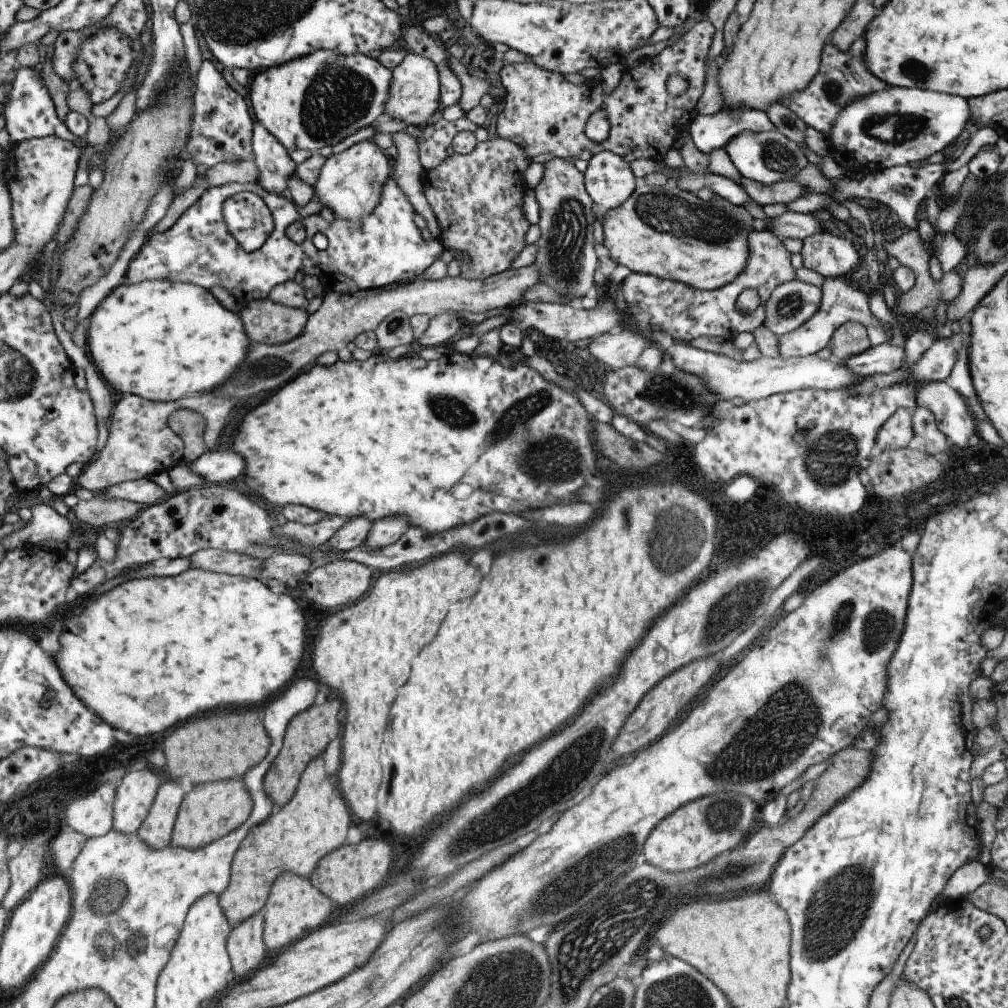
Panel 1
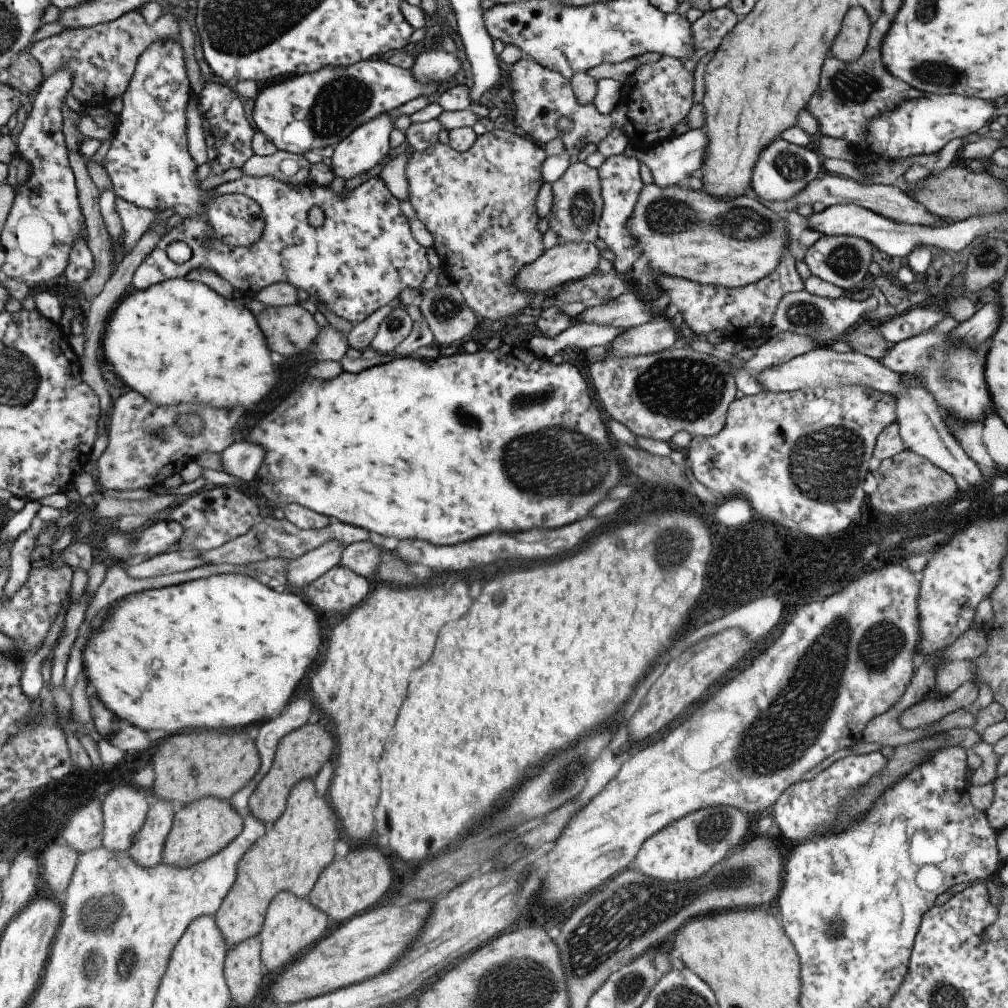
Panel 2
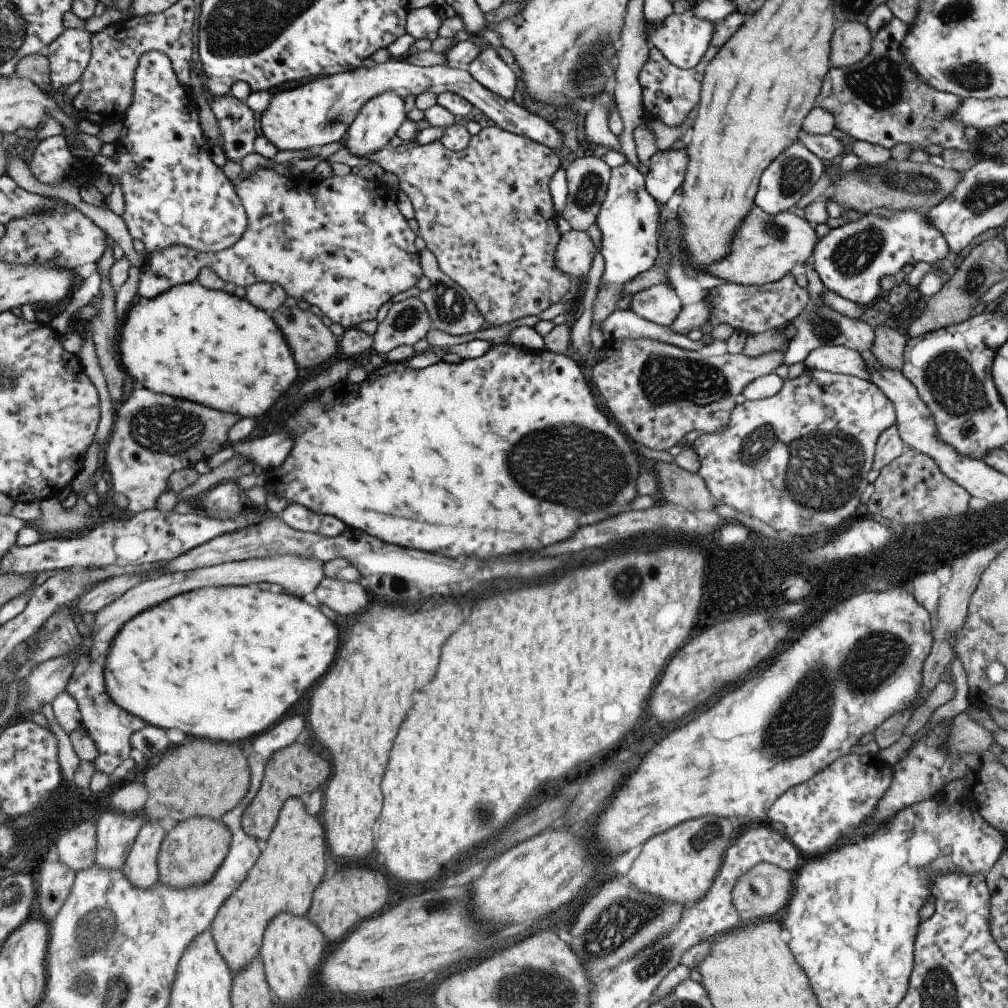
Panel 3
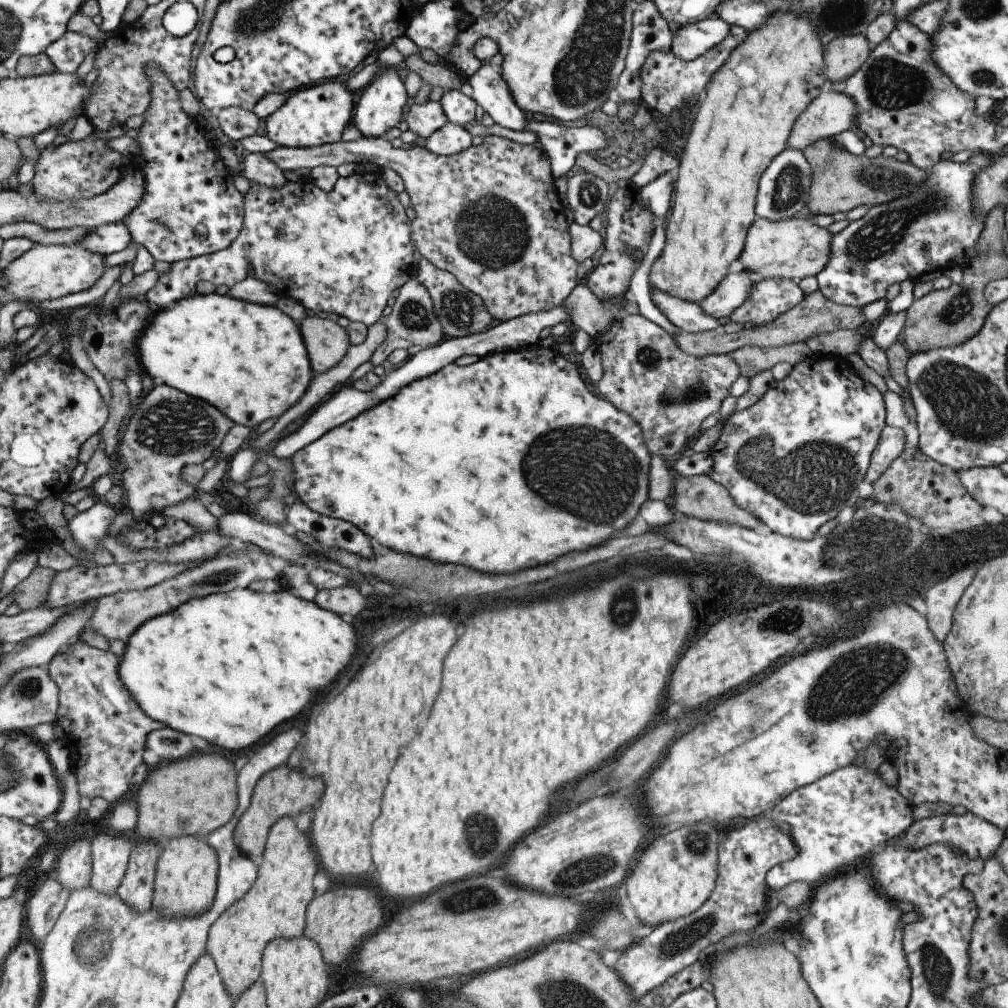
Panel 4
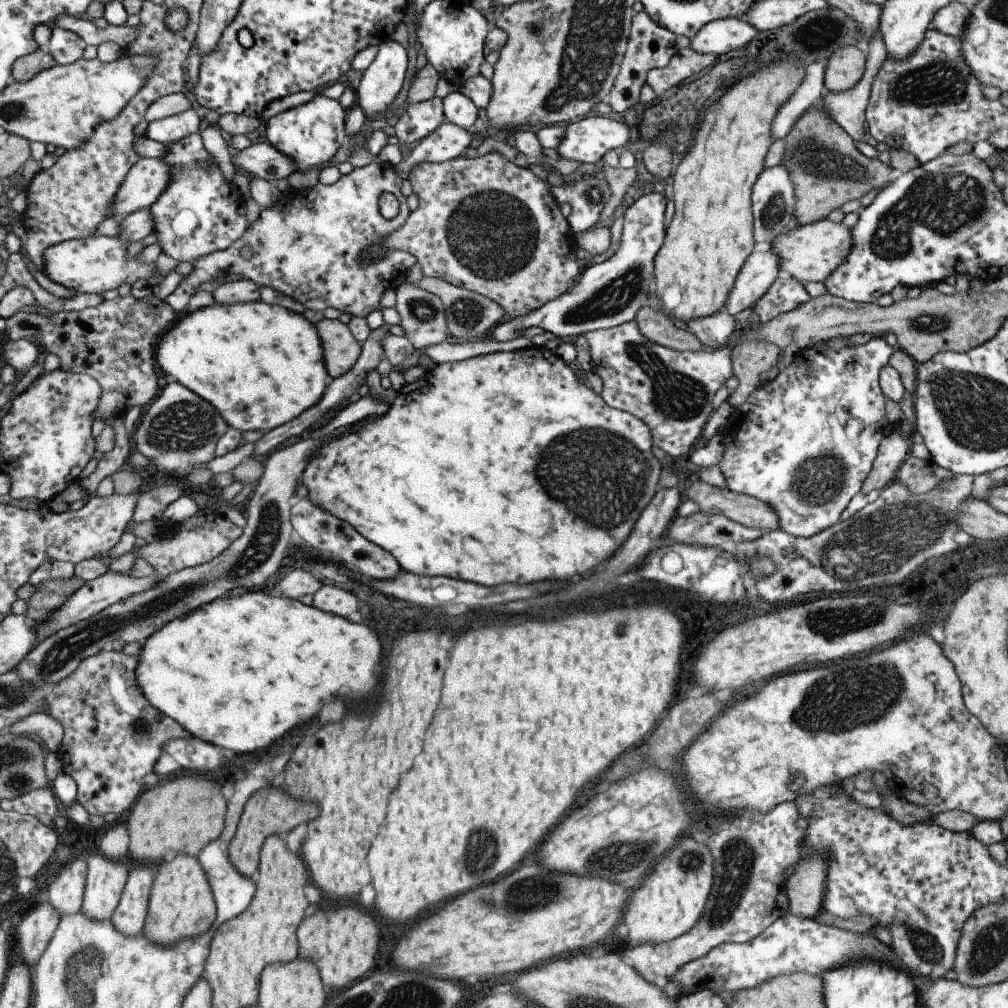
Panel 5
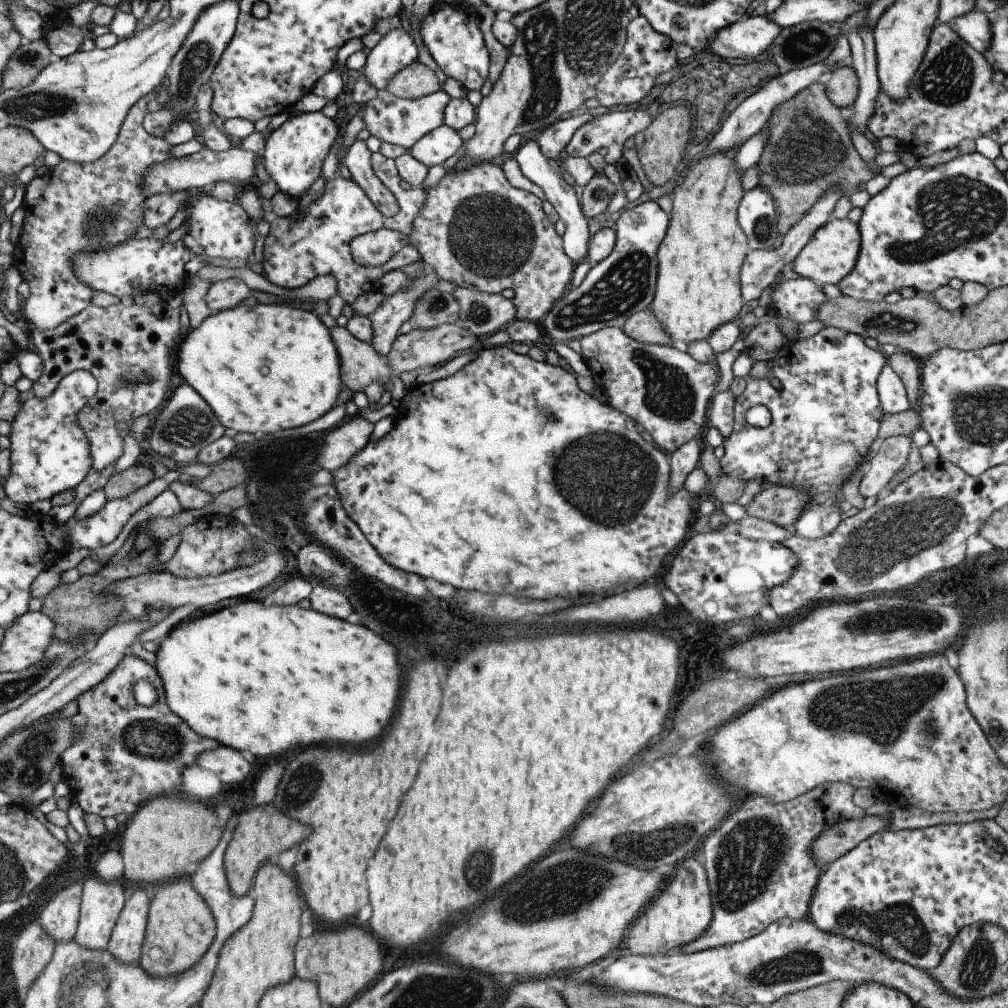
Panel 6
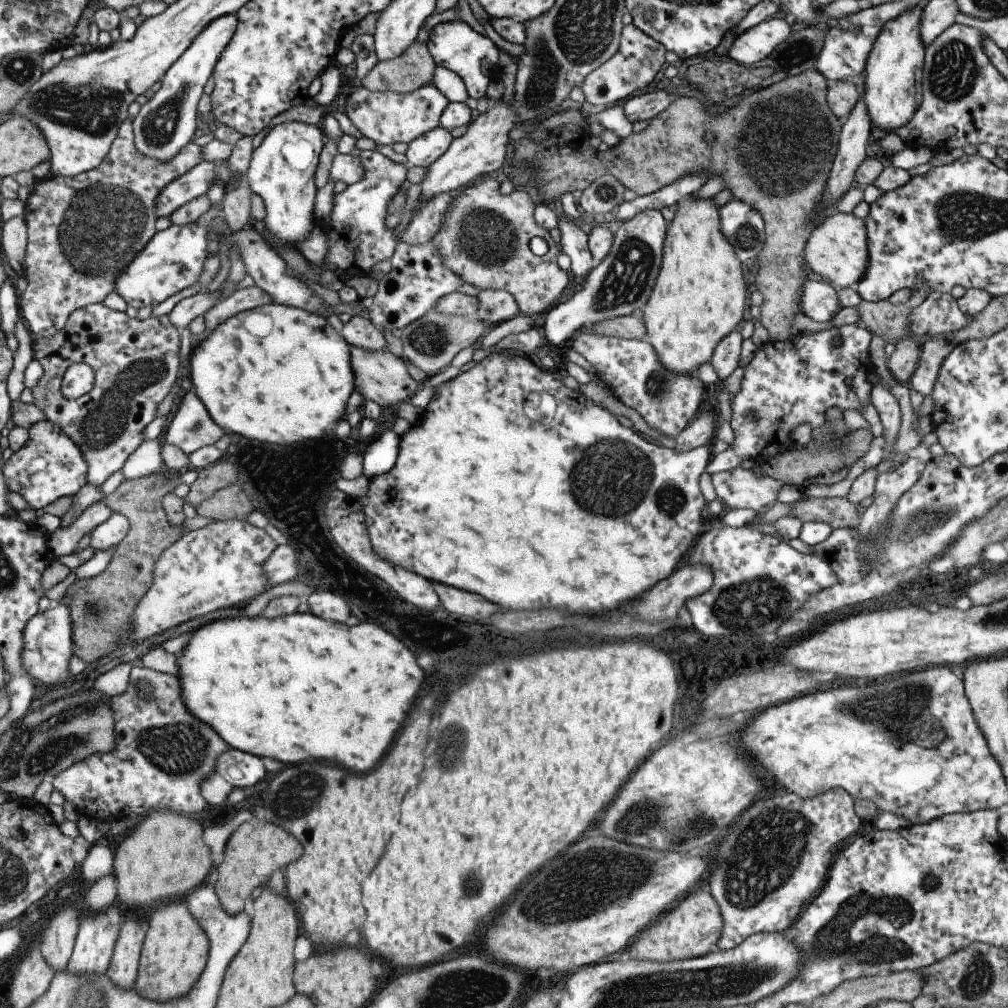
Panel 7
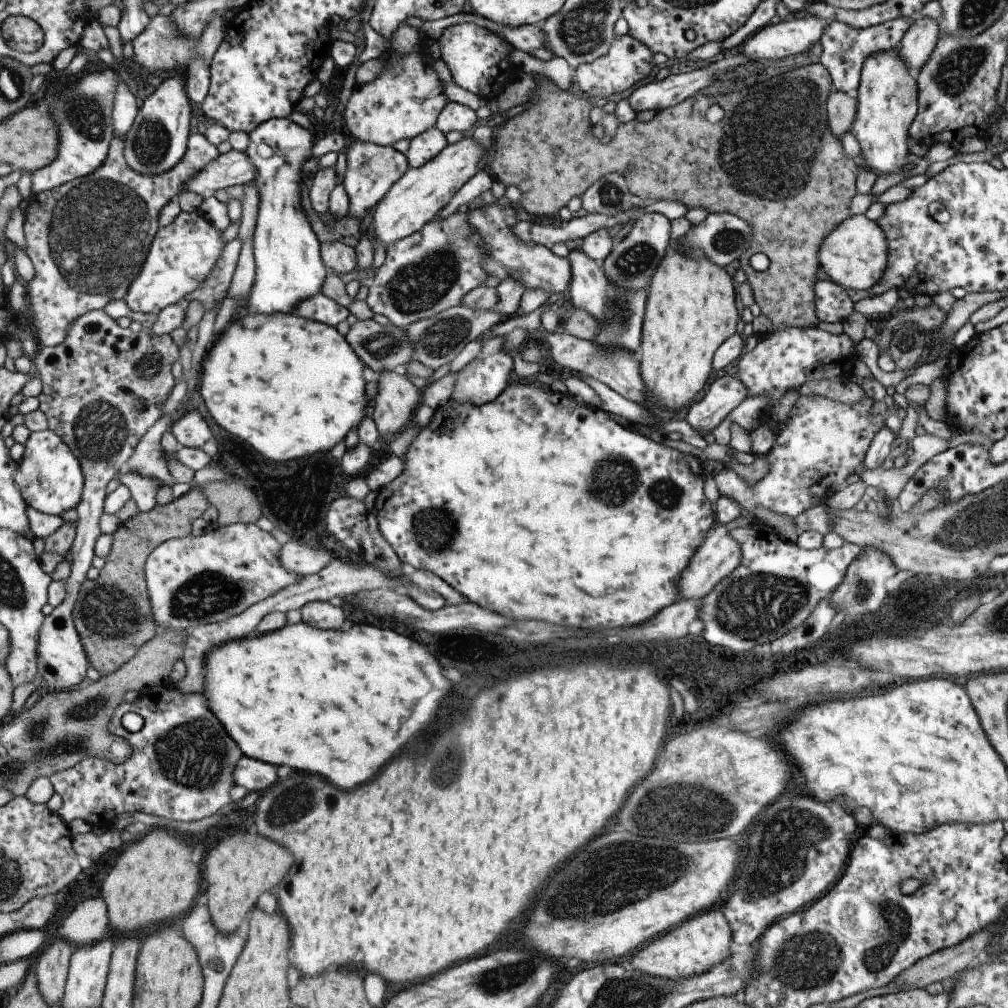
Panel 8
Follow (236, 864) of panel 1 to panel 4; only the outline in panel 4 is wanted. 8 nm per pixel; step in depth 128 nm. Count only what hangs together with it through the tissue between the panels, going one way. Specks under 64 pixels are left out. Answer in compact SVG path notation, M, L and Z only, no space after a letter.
M282 816L270 829L262 856L262 864L250 890L234 902L228 910L220 914L220 918L209 928L207 938L208 954L214 958L218 974L226 986L226 990L236 1000L238 996L261 978L262 954L268 942L276 938L298 938L302 936L306 926L306 911L314 898L313 880L320 870L315 849L312 847L308 832L299 831L296 818Z

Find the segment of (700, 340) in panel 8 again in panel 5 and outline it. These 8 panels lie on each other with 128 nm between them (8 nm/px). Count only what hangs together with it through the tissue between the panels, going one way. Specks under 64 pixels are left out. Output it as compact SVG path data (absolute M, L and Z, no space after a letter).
M784 58L772 66L762 68L756 76L738 82L708 108L696 136L696 144L685 151L673 176L675 212L664 242L654 258L655 292L662 310L670 319L686 323L696 318L706 318L722 311L728 302L730 290L742 264L757 247L753 237L752 188L764 170L762 164L770 146L770 124L778 108L798 88L802 76L804 70L798 58Z

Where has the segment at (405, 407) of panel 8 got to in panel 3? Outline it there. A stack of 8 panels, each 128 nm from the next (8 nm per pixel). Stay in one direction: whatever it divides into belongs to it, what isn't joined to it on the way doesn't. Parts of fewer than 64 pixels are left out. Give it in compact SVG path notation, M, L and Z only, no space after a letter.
M280 306L270 314L284 332L294 358L300 368L314 370L328 362L338 352L338 339L323 318L310 311L300 310L298 306Z

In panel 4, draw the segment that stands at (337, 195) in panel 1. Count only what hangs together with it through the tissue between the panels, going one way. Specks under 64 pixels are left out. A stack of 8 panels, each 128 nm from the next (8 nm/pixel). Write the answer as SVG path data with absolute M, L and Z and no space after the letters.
M387 67L364 88L358 91L354 105L354 119L351 124L360 130L364 138L383 137L388 130L400 125L402 116L406 115L408 92L404 80L400 79L396 68Z

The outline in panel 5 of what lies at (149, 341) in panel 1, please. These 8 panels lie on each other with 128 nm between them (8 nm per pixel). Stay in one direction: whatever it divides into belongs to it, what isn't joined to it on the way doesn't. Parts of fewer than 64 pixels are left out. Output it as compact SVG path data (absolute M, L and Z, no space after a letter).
M262 301L242 304L214 302L192 312L185 311L172 328L158 338L154 358L170 380L182 382L186 388L208 400L229 427L242 432L268 432L298 418L304 410L320 402L329 381L316 325L303 314Z

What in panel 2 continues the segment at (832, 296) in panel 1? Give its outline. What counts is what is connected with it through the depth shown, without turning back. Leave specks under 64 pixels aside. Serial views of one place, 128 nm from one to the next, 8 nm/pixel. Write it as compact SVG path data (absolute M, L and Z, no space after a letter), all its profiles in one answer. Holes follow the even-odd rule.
M914 307L885 324L879 322L872 324L879 328L888 343L894 345L930 331L932 327L943 322L947 317L951 317L951 314L944 309L924 310L924 308ZM781 333L771 336L766 342L758 347L756 354L742 364L751 377L758 377L768 368L782 365L799 355L808 353L817 345L807 337L793 333Z

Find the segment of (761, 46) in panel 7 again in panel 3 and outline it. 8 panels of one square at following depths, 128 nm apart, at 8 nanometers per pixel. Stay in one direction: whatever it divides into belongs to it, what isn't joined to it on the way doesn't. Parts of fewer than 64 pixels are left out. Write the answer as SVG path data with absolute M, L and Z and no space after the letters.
M686 8L680 14L672 12L658 26L650 26L644 22L644 34L646 34L646 40L650 46L662 52L662 56L668 62L681 69L690 69L700 62L703 54L708 50L709 42L714 36L714 23L694 16L690 9Z

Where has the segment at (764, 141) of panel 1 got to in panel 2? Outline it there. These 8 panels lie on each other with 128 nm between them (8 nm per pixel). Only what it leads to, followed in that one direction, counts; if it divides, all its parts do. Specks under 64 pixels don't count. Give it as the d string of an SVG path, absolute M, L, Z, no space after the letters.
M780 138L760 154L753 169L751 186L760 200L786 202L794 199L810 182L818 179L822 167L822 159L814 147L802 147Z

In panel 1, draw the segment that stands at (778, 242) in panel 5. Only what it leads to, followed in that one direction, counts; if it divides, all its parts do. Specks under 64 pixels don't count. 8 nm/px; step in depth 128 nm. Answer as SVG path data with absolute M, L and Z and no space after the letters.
M637 178L636 183L637 188L630 199L604 217L602 249L617 264L627 267L631 273L655 275L706 291L731 284L746 269L751 254L749 235L754 230L754 219L744 205L735 206L724 199L705 201L698 194L680 190L673 181L660 188L647 186L643 178Z

